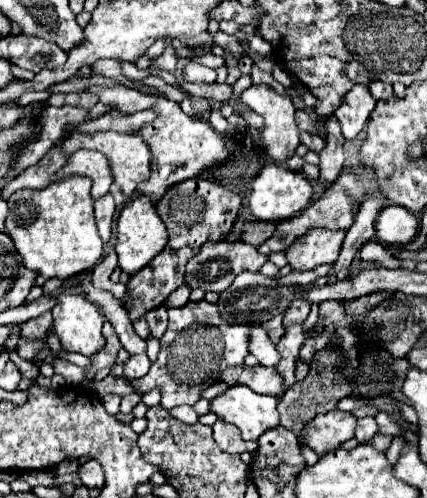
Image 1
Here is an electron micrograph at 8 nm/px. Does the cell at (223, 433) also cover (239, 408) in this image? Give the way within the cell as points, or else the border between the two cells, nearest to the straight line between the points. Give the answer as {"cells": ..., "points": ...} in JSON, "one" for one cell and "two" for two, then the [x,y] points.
{"cells":"two","points":[[219,419],[222,419],[223,423],[233,424],[234,426],[237,426],[240,429],[242,440],[257,441]]}

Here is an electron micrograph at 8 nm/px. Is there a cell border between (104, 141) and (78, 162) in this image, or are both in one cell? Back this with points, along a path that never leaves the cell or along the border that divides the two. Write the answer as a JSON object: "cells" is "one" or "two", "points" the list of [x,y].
{"cells":"two","points":[[69,155],[84,148],[102,152],[102,154],[108,157],[114,183]]}

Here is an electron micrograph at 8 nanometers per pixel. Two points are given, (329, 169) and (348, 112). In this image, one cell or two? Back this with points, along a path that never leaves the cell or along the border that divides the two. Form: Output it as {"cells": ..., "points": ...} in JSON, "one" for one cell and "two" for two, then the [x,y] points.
{"cells":"two","points":[[334,115],[338,119],[338,122],[340,123],[342,136],[345,138],[345,141],[347,143]]}

